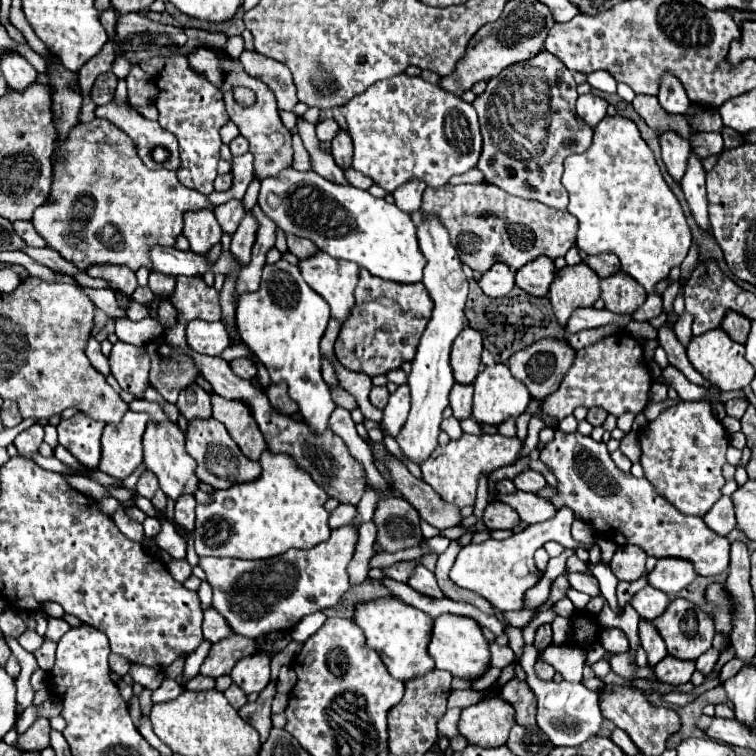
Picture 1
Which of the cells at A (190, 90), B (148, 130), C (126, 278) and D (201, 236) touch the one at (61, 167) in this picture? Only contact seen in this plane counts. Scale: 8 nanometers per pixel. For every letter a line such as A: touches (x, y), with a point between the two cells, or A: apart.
A: touches (188, 187)
B: touches (134, 146)
C: touches (111, 265)
D: touches (195, 211)

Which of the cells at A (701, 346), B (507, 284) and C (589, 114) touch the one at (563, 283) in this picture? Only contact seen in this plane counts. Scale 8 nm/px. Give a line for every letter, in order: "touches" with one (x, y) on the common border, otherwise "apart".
A: apart
B: apart
C: apart

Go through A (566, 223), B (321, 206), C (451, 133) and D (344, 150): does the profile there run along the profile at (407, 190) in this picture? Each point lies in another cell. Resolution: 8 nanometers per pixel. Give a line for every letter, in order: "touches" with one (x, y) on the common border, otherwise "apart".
A: touches (421, 197)
B: touches (402, 209)
C: touches (410, 179)
D: apart

